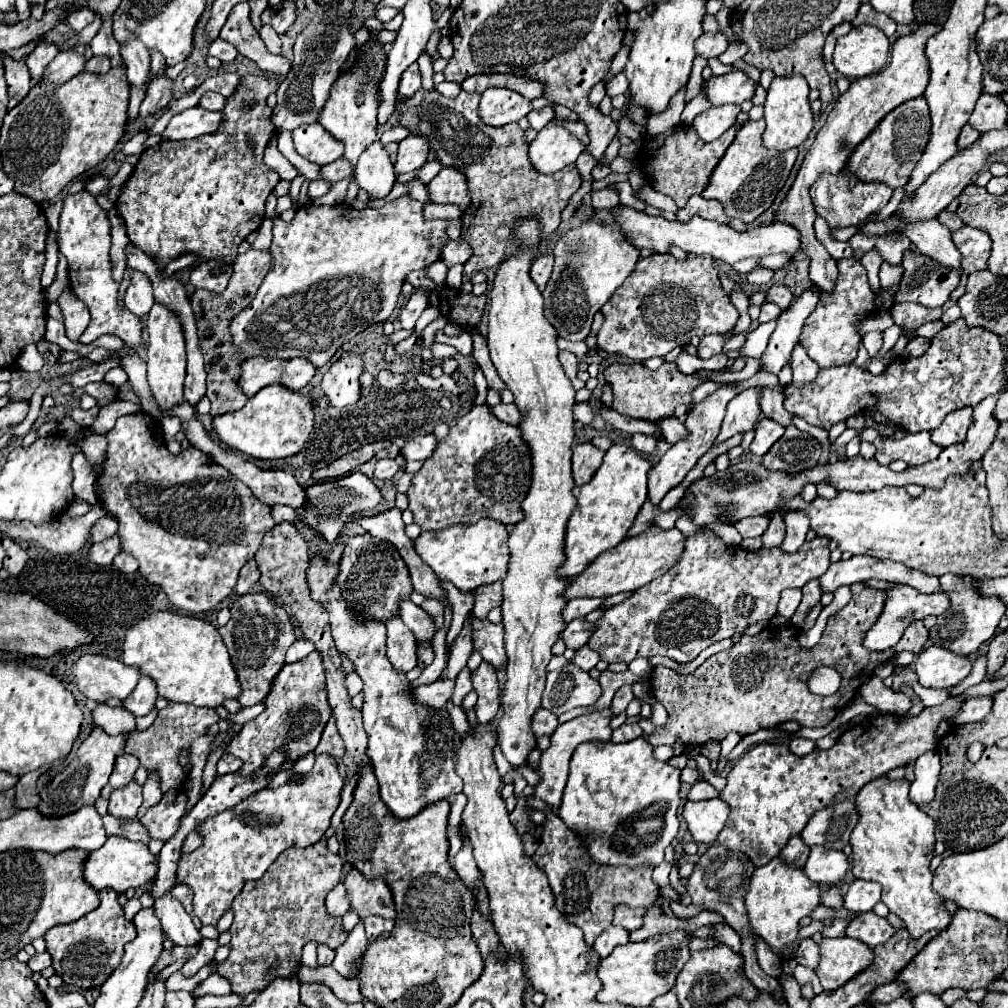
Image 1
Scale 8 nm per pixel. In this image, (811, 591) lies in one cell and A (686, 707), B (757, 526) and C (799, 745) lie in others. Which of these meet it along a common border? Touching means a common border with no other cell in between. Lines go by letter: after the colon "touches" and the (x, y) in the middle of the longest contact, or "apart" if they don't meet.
A: touches (794, 627)
B: apart
C: apart

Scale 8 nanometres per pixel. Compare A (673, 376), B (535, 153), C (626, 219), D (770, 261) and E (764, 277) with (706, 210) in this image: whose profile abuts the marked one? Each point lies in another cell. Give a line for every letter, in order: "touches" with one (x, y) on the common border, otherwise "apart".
A: apart
B: apart
C: touches (702, 218)
D: apart
E: apart

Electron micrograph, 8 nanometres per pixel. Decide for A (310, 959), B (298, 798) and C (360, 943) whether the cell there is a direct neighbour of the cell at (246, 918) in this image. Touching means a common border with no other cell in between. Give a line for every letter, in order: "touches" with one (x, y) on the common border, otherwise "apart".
A: touches (304, 945)
B: touches (271, 864)
C: touches (342, 943)

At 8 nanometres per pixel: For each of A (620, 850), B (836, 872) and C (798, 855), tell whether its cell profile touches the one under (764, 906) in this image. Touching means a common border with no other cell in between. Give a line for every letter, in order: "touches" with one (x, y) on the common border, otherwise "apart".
A: apart
B: touches (810, 878)
C: touches (788, 864)

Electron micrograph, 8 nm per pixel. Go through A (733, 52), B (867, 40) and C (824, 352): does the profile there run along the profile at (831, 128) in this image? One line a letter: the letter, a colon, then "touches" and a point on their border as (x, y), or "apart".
A: apart
B: touches (879, 70)
C: touches (836, 280)

